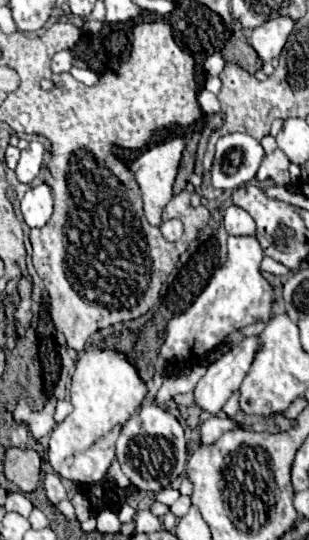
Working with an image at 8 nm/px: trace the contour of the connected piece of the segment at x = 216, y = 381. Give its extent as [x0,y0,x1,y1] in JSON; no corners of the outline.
[194,336,260,414]

